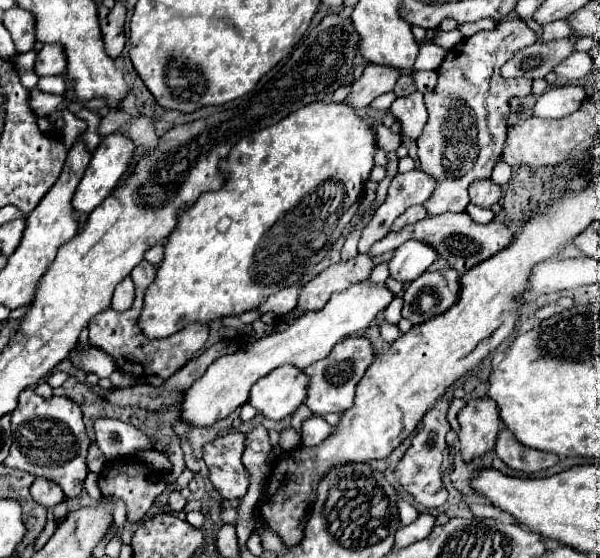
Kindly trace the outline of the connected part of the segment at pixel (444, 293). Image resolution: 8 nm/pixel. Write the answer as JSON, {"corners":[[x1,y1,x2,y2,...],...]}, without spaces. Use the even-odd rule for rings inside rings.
{"corners":[[453,268,425,272,405,288,403,318,421,324,437,314,447,312,459,298,461,278]]}

